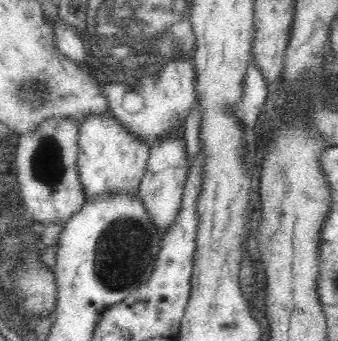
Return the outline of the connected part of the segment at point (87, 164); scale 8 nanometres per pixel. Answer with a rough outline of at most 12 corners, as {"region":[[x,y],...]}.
{"region":[[108,112],[80,124],[84,202],[138,196],[151,147]]}

